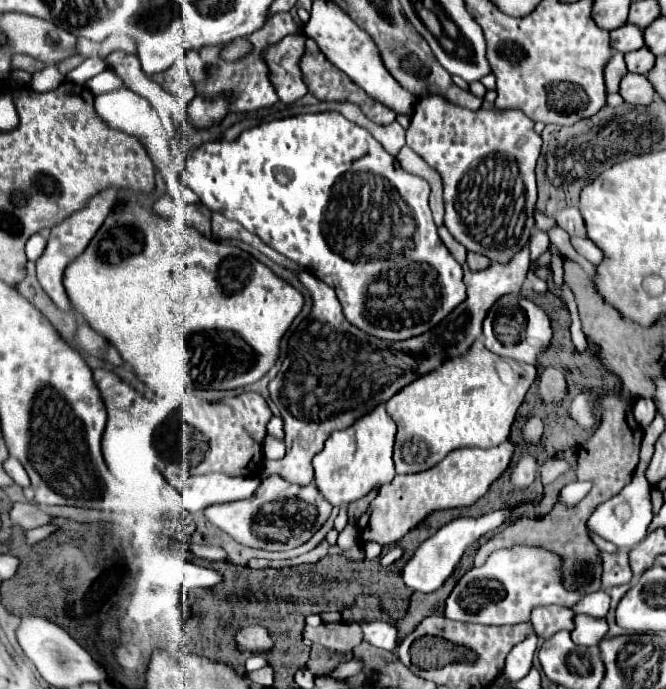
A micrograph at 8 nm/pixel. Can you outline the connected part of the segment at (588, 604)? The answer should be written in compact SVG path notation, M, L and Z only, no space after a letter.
M599 590L599 592L593 592L593 594L587 594L577 606L573 606L573 610L577 614L587 614L587 616L593 616L593 618L603 618L607 612L609 612L609 594Z

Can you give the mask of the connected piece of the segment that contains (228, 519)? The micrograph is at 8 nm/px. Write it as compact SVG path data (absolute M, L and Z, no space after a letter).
M265 476L251 498L207 506L205 516L219 530L235 538L243 546L263 550L291 550L307 542L329 518L331 504L323 498L315 484L289 484L281 476Z

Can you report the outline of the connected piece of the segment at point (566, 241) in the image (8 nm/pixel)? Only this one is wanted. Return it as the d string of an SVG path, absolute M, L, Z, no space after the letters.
M559 226L557 228L553 228L553 230L549 230L549 238L551 238L551 242L563 252L563 254L567 254L569 258L576 261L580 264L584 269L586 269L590 276L594 276L596 274L595 265L591 264L585 258L580 256L575 250L573 250L573 246L571 246L571 236L565 232L565 230L561 230Z

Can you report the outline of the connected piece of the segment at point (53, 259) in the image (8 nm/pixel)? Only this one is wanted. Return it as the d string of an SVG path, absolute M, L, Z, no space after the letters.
M117 188L101 190L93 198L89 198L85 208L81 208L79 212L73 212L69 218L65 218L63 222L59 222L57 226L51 228L47 248L45 248L43 256L37 260L37 280L43 286L43 290L49 294L49 298L65 312L73 312L73 306L71 306L71 300L69 300L69 296L65 292L65 286L63 286L63 272L81 254L81 250L85 250L89 246L91 238L97 234L97 230L105 222L107 214L111 212L111 208L115 204L115 198L117 198Z

